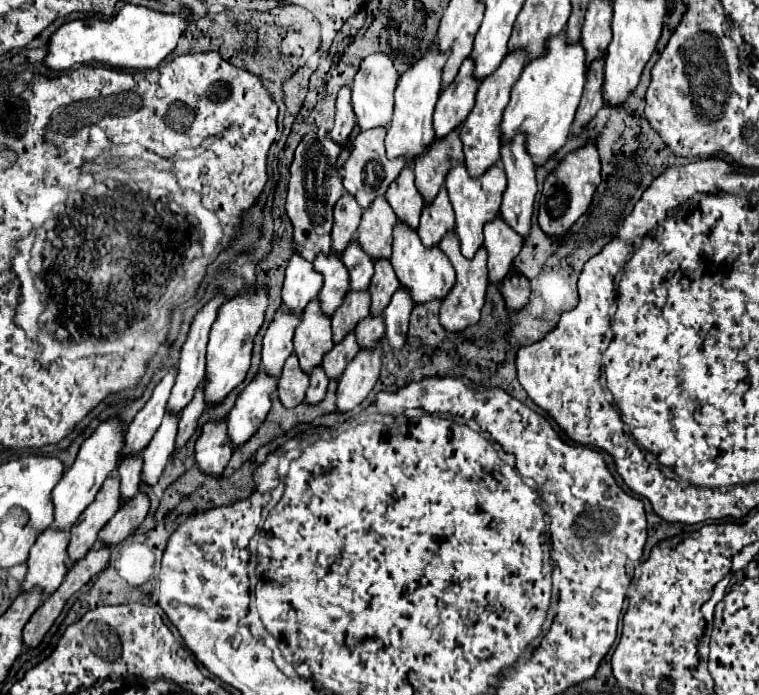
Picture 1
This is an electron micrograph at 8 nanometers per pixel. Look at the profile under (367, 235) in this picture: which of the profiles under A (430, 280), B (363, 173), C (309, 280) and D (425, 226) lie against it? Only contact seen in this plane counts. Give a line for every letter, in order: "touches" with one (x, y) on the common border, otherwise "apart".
A: touches (392, 238)
B: touches (372, 201)
C: apart
D: apart

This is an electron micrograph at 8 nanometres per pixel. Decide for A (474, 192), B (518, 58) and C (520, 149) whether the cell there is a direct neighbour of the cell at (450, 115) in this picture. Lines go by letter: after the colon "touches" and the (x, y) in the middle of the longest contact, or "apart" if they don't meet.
A: apart
B: touches (474, 104)
C: apart

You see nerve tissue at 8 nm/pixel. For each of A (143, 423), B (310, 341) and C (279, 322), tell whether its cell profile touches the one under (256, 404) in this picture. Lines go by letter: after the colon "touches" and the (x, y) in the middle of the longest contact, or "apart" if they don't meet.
A: apart
B: apart
C: touches (268, 373)

